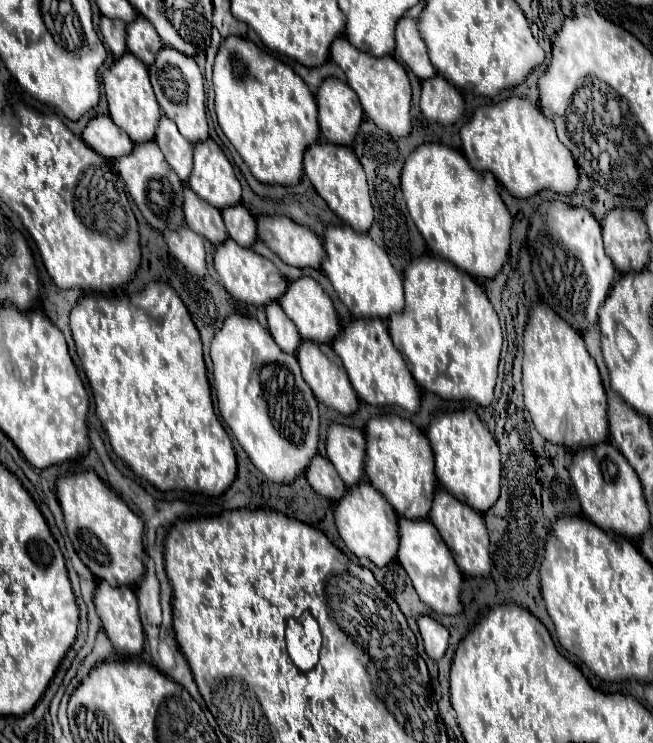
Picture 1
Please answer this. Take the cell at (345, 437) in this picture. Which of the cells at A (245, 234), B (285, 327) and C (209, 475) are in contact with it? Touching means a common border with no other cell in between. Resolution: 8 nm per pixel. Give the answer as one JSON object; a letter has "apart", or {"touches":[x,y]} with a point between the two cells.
{"A":"apart","B":"apart","C":"apart"}

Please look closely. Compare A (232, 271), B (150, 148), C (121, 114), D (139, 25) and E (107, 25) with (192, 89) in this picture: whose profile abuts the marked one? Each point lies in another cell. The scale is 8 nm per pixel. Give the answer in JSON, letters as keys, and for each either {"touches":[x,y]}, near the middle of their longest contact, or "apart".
{"A":"apart","B":"apart","C":{"touches":[153,90]},"D":{"touches":[155,56]},"E":"apart"}

